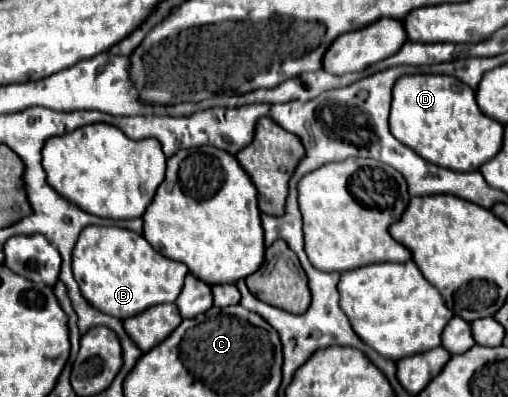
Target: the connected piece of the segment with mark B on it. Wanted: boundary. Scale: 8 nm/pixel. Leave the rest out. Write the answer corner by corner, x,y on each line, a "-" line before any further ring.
119,226
85,228
73,250
73,276
83,296
97,310
121,320
157,304
175,302
187,272
183,262
161,256
141,234

